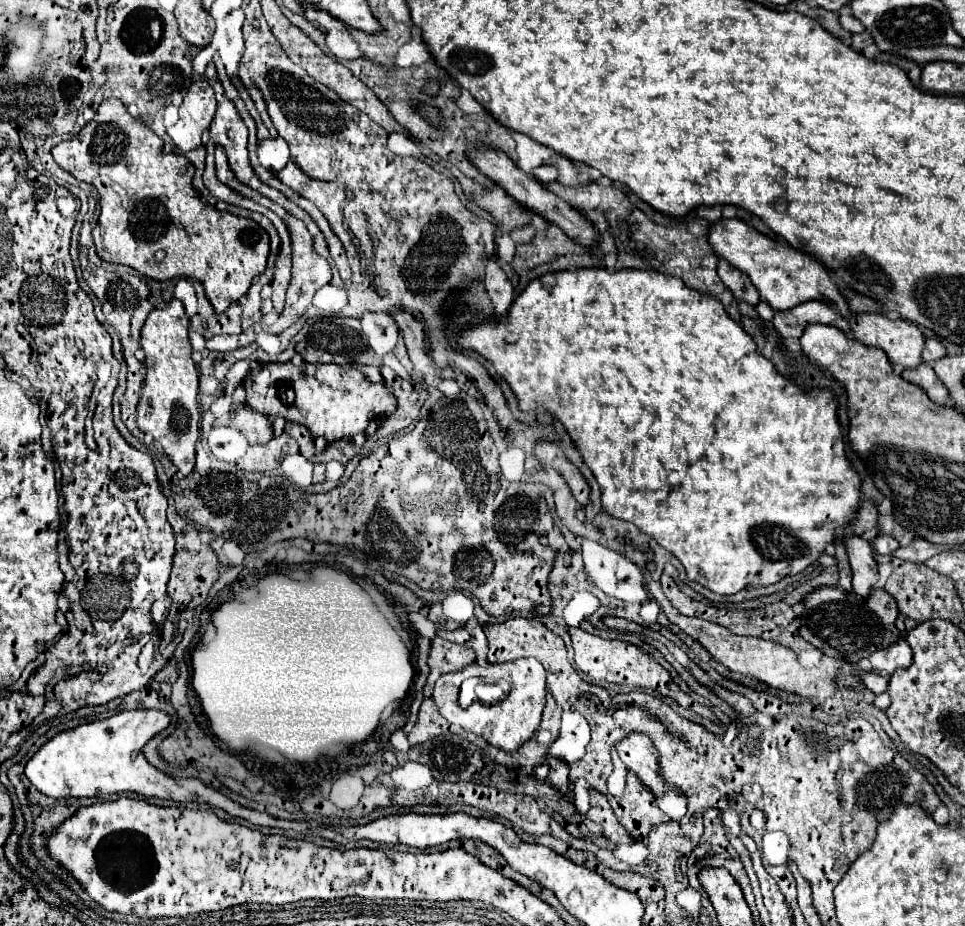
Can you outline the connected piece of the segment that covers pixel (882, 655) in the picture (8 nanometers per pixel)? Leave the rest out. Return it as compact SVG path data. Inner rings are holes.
M899 637L899 641L895 645L889 645L887 649L879 649L869 657L869 663L873 669L887 671L887 673L907 667L907 665L911 665L911 661L913 661L913 651L907 645L905 637Z

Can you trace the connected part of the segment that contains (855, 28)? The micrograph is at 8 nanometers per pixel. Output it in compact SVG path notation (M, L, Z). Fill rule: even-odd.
M841 15L841 25L843 25L843 29L847 29L851 33L861 33L865 29L863 23L859 19L855 19L853 15Z

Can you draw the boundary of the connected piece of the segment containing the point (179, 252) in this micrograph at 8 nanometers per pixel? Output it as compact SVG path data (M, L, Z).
M107 99L99 105L95 117L79 131L77 137L55 145L51 153L59 167L69 171L75 179L97 187L101 195L101 215L93 229L93 241L101 259L133 267L137 273L157 281L195 277L203 283L205 295L215 311L223 313L249 291L253 277L265 271L269 235L253 219L219 211L201 201L199 193L191 185L191 177L195 173L193 163L185 155L165 153L163 145L163 139L157 137L143 121L131 117L119 99Z

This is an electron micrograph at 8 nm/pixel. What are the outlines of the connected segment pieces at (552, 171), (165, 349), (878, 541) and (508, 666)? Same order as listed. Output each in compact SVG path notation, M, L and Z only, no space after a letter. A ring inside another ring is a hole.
M541 165L533 171L533 177L539 181L539 183L551 183L557 179L557 169L551 167L551 165Z
M171 299L163 309L153 309L141 329L141 347L145 351L145 387L137 407L137 425L143 433L151 433L163 445L173 465L189 475L195 467L195 443L199 439L199 371L191 359L191 343L187 335L189 319L183 303Z
M877 535L873 539L873 543L875 543L875 551L879 555L891 555L899 547L899 543L897 543L897 539L893 535Z
M515 659L511 663L489 663L489 665L471 663L457 673L447 673L447 675L439 677L439 681L435 683L435 691L433 691L433 699L439 707L439 713L447 721L453 721L453 723L461 725L463 729L467 729L475 735L481 735L491 745L501 747L505 751L515 751L527 739L531 739L531 735L535 733L535 729L541 723L541 713L543 713L543 707L545 707L545 695L547 695L545 669L535 659ZM467 677L485 677L491 683L505 677L511 683L511 691L499 705L493 705L493 707L475 705L475 707L463 709L463 707L459 707L457 691L459 691L459 685L463 683L463 679L467 679Z

